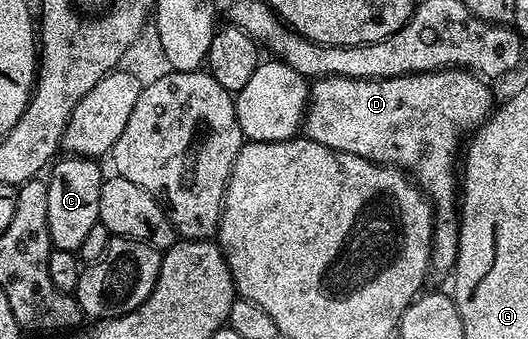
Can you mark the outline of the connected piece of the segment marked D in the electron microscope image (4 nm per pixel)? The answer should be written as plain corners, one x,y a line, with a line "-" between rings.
462,68
449,70
430,70
420,74
406,74
405,76
393,76
392,78
320,78
312,81
309,86
309,101
305,115
305,134
317,144
325,144
334,150
349,152
353,156
361,156
370,162
382,162
384,166
394,166
406,172
417,183
420,190
427,195
435,216
435,237
433,239
433,253
431,255
430,273
450,275
455,269
457,252
459,251
459,218
460,211
457,209
457,164
455,168
455,153
459,150
459,134
467,129
478,127
492,113
491,90
480,75
473,74

